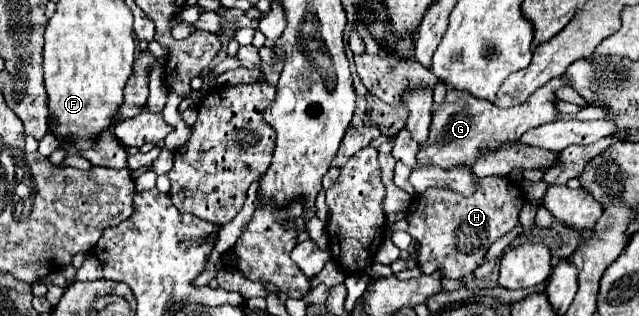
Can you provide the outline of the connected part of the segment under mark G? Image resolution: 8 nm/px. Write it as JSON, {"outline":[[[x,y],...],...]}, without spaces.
{"outline":[[[556,77],[544,87],[536,89],[528,97],[528,101],[510,109],[500,109],[490,101],[476,99],[472,93],[458,93],[458,89],[450,89],[444,103],[436,111],[432,111],[430,133],[426,145],[422,145],[416,153],[416,167],[424,167],[428,165],[428,161],[432,167],[440,169],[470,167],[478,159],[478,153],[500,149],[504,143],[516,143],[528,129],[552,123],[556,119],[558,111],[554,107],[554,89],[564,85],[568,85],[568,81],[564,77]]]}

